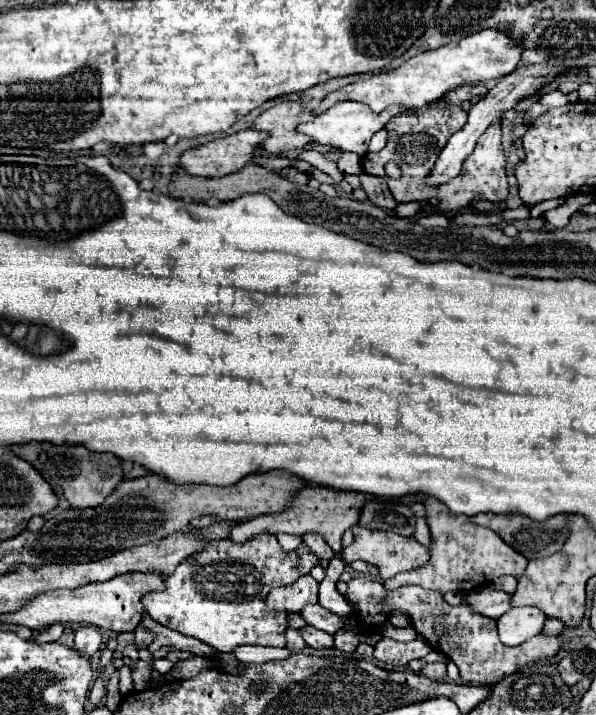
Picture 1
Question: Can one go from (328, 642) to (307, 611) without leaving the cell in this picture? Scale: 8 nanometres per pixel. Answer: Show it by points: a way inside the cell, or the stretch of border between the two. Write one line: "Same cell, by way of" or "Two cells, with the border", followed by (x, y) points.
Two cells, with the border (308, 625), (314, 626), (314, 628), (318, 628), (318, 630), (323, 630), (324, 632), (333, 635)

